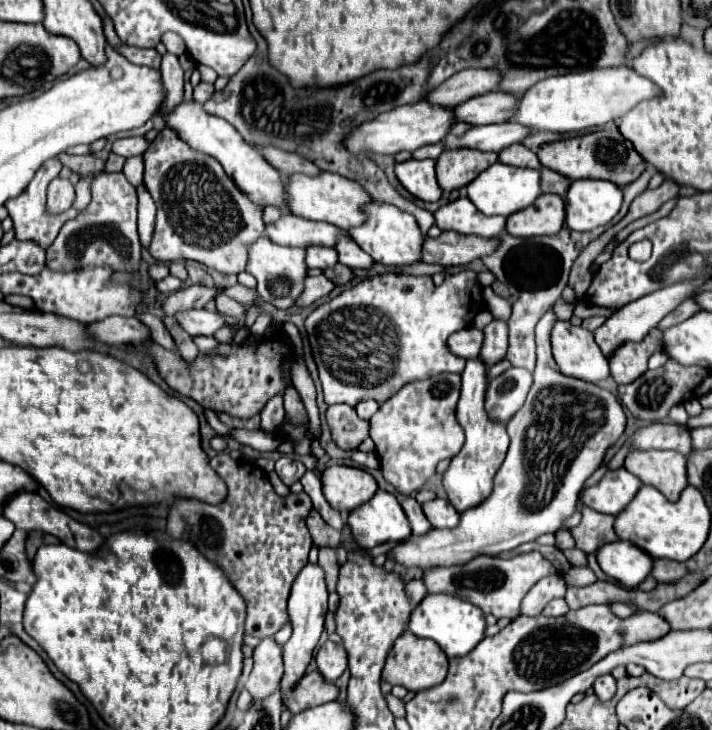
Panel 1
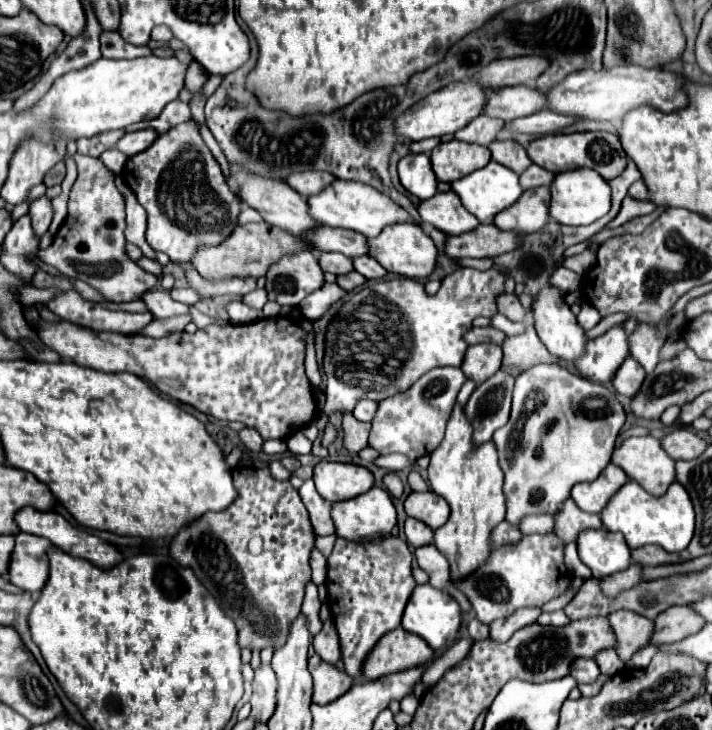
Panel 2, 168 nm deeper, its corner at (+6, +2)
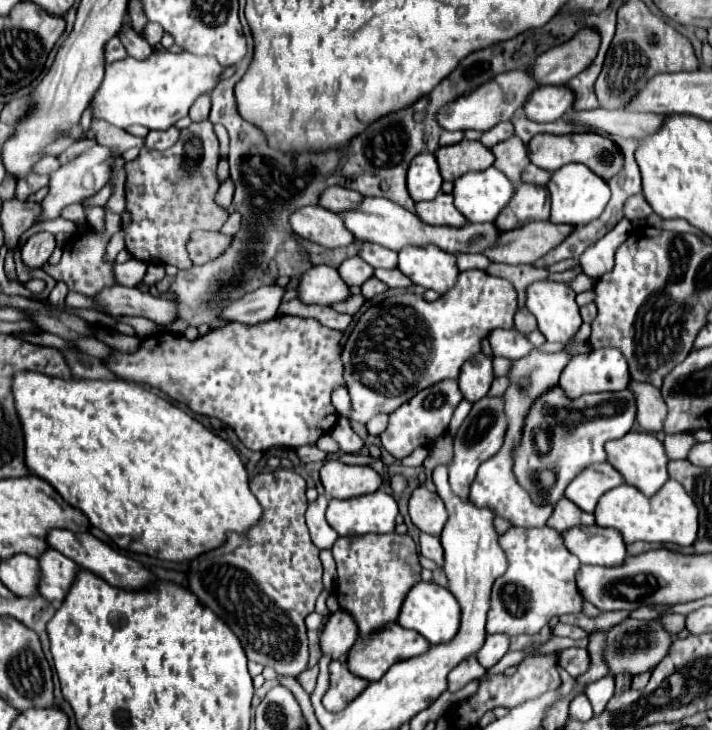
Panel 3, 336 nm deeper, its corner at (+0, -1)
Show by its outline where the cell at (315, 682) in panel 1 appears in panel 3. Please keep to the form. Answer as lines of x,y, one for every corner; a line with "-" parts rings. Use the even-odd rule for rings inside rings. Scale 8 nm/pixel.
340,661
330,663
330,685
322,699
326,711
342,711
354,697
368,687
368,681
356,677

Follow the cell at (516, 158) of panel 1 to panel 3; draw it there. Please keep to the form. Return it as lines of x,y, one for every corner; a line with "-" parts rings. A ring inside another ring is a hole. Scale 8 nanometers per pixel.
514,135
506,141
500,141
498,145
494,145
490,149
494,153
494,167
502,173
506,173
506,177
512,181
512,183
520,183
520,173
522,169
530,163
528,159
528,151
526,151
526,145

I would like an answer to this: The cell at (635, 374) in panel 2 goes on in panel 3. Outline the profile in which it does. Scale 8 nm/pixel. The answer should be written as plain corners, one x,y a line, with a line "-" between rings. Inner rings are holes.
632,381
628,389
634,391
636,395
638,425
644,431
652,431
652,433
662,431
666,419
666,403
660,391
656,387
650,387
650,383
640,383
640,381

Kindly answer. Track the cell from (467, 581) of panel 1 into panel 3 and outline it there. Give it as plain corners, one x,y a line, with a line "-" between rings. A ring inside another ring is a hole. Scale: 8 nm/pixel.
510,527
502,535
502,549
508,557
508,571
496,579
492,587
492,601
486,631
506,635
536,635
552,617
564,613
582,613
582,595
576,589
574,575
580,567
576,555
572,555
558,531
550,527
520,529

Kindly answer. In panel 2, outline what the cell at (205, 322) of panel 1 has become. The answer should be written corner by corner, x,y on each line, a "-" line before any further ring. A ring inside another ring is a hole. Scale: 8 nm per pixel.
152,290
152,292
146,292
142,296
142,300
146,302
148,310
156,318
172,318
172,316
180,316
180,314
190,314
190,306
172,300
168,292
154,292

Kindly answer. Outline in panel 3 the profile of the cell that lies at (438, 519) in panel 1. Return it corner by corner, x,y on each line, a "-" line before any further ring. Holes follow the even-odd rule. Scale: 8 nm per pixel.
422,485
410,495
410,519
422,533
438,537
448,519
448,513
442,499

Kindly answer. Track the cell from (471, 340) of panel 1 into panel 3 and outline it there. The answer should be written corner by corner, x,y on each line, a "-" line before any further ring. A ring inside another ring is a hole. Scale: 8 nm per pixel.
494,329
488,341
492,345
494,355
506,357
506,359
520,359
534,349
528,337
516,329

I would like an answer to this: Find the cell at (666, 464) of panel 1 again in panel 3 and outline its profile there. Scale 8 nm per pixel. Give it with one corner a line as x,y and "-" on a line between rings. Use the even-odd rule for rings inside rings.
630,431
622,439
608,441
604,445
604,451
606,451
608,463
624,477
624,483
636,487
646,497
654,495
668,481
668,473
666,473
668,459
666,459
666,453
664,453
664,445
652,433

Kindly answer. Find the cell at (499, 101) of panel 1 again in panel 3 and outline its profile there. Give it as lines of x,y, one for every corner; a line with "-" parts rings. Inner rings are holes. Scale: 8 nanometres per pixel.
564,85
538,87
526,101
524,113
528,119
540,123
558,121
572,109
572,103
574,103
574,93

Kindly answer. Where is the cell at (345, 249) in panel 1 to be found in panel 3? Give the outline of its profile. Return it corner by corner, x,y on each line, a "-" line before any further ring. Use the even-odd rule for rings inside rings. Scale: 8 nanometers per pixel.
376,269
374,277
384,281
390,289
408,289
408,287
412,287
412,281
406,275
402,275
402,271
398,271
398,269
390,269
390,271
388,269

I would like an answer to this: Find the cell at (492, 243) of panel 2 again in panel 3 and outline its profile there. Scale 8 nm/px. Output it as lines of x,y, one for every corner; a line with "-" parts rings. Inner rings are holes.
532,221
524,227
500,233
498,245
486,251
486,257
508,265
534,265
536,259
558,247
574,227
554,225
550,221

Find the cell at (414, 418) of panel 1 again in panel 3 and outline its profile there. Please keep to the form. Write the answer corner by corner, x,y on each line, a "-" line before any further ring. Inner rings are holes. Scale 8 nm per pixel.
446,379
442,383
436,383
424,391
420,391
418,395
414,395
414,399
410,399
408,403
404,403
402,407
398,407
398,411
390,413
390,423
388,429
380,435
382,439
382,447
396,459
404,459
408,457
416,447
420,445
428,445
432,443
438,435
448,431
448,423
452,419
452,413
456,409
456,405
462,401
462,393
458,391
458,383
456,379

